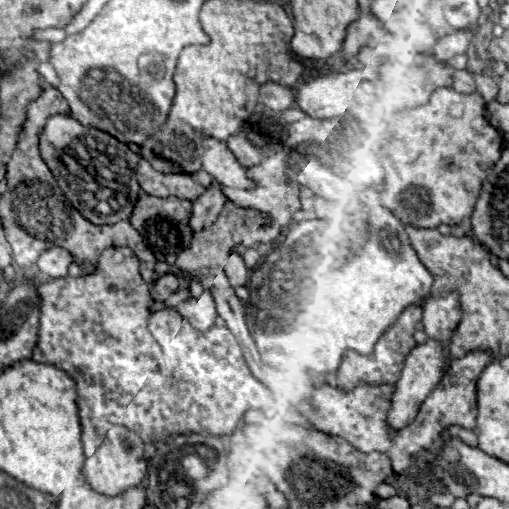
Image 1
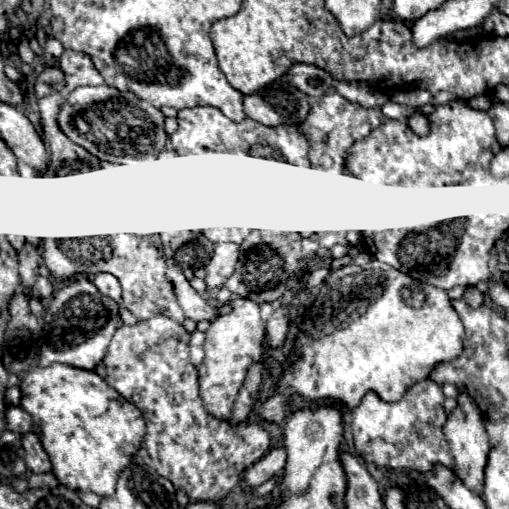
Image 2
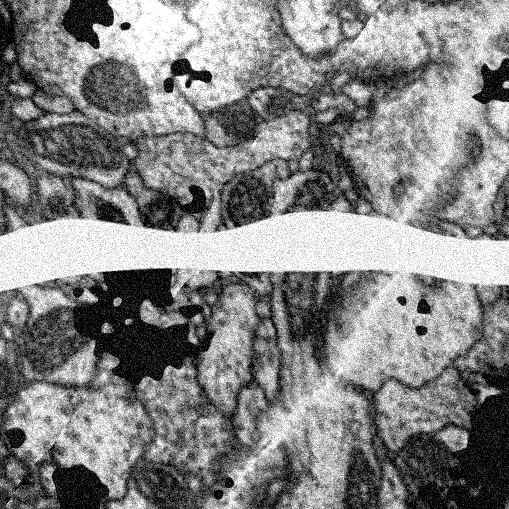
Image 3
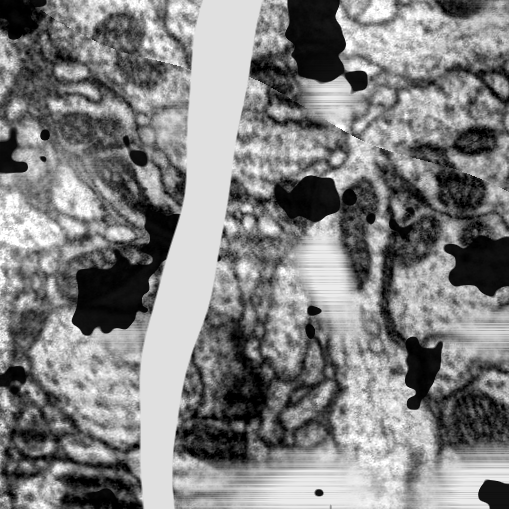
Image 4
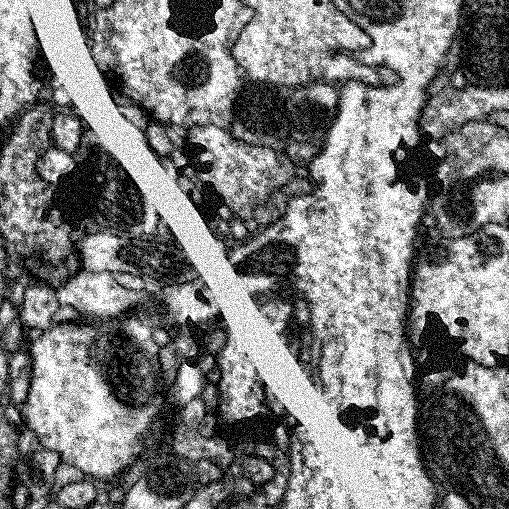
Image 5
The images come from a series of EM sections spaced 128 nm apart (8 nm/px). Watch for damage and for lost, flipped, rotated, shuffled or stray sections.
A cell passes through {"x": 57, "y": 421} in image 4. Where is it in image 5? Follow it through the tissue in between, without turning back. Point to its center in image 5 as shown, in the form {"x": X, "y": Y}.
{"x": 77, "y": 495}

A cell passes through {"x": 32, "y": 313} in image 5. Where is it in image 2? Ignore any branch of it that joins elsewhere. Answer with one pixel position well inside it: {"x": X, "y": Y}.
{"x": 42, "y": 289}

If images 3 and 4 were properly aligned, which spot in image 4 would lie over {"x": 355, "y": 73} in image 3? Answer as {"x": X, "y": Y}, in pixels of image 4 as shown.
{"x": 377, "y": 63}

